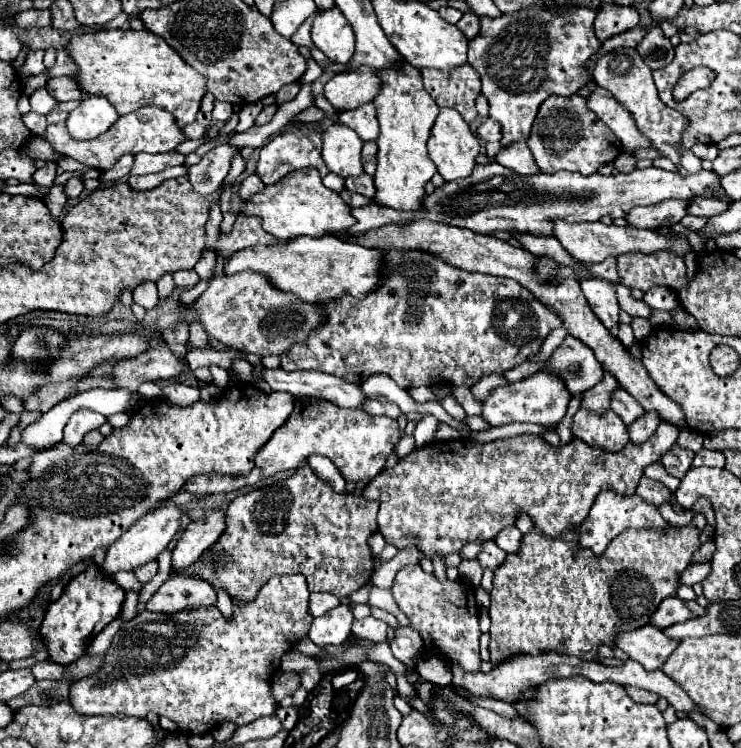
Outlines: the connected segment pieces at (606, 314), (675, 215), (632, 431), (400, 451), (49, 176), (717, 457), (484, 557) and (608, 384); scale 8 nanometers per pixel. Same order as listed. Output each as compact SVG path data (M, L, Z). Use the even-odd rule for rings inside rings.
M583 279L581 281L583 295L587 297L593 313L599 317L599 321L611 329L619 321L619 303L615 297L613 283L605 279Z
M671 199L671 201L661 201L659 205L651 205L651 207L639 207L627 215L627 221L629 221L629 225L639 227L639 229L669 227L669 225L679 223L685 217L689 203L691 203L691 199L689 201Z
M649 411L649 413L643 413L643 417L635 419L631 425L627 425L627 431L629 431L629 439L633 443L645 443L653 433L655 429L659 427L659 423L663 423L661 415L657 411Z
M405 435L405 437L401 437L401 441L395 445L395 449L393 449L393 453L397 455L397 457L405 457L411 449L415 447L415 441L413 441L413 437L411 435Z
M47 161L45 167L37 169L35 175L33 175L33 181L39 183L39 185L47 185L51 187L53 185L53 179L55 179L55 171L57 171L57 165L53 161Z
M701 449L693 457L693 467L723 467L725 465L725 455L721 451L711 451L711 449Z
M491 539L491 541L483 541L483 543L479 543L479 545L481 545L481 551L479 551L477 559L479 559L479 563L481 563L483 567L497 569L497 567L505 561L507 553L505 553L503 549L499 549L499 545L497 545L493 539Z
M605 373L605 381L603 385L595 385L595 389L583 393L581 397L581 409L587 409L591 413L599 413L603 415L609 409L609 399L611 399L611 389L617 389L619 383L615 381L615 377L611 377L609 373Z

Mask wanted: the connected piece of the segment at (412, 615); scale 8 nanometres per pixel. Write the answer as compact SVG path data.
M407 565L397 573L391 589L399 609L409 619L409 627L421 635L423 651L427 655L443 657L471 673L481 671L479 607L475 601L475 589L469 581L439 581L433 573L425 573L421 565Z

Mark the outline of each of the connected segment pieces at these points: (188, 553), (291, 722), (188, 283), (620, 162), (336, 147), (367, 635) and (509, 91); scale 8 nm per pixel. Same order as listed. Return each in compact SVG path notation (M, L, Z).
M205 511L205 517L189 523L183 531L181 539L177 541L177 547L173 549L173 561L171 567L175 571L183 571L191 567L203 551L207 551L223 533L225 529L225 513L223 511Z
M279 707L275 711L275 715L279 717L279 721L281 721L285 731L291 731L295 727L295 721L299 719L299 711L295 707Z
M193 269L191 271L175 271L173 279L175 279L175 285L181 289L191 289L199 283L199 275Z
M621 153L613 163L620 173L627 174L636 169L637 162L632 155Z
M335 123L323 133L321 155L335 175L343 179L359 177L363 173L361 147L363 141L359 139L357 133L347 129L343 123Z
M365 617L365 619L357 619L353 621L353 635L357 639L369 639L369 641L385 641L385 631L387 631L387 623L379 621L375 617Z
M559 5L559 13L547 13L545 9L535 7L527 9L527 13L511 13L499 19L481 19L483 31L479 37L471 39L469 65L481 75L483 95L489 101L489 117L501 123L501 147L527 143L537 109L549 95L573 95L579 87L589 83L583 81L583 61L587 61L587 57L595 53L601 43L593 33L595 13L591 13L591 9L563 9L563 5Z

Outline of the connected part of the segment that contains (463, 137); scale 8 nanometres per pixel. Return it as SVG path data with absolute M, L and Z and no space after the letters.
M449 107L439 109L439 115L437 115L435 125L431 129L431 137L429 137L427 147L429 147L429 159L435 163L437 171L441 173L441 177L445 181L469 177L475 167L475 157L479 155L479 139L473 135L473 131L463 121L463 117L459 117L459 113Z

